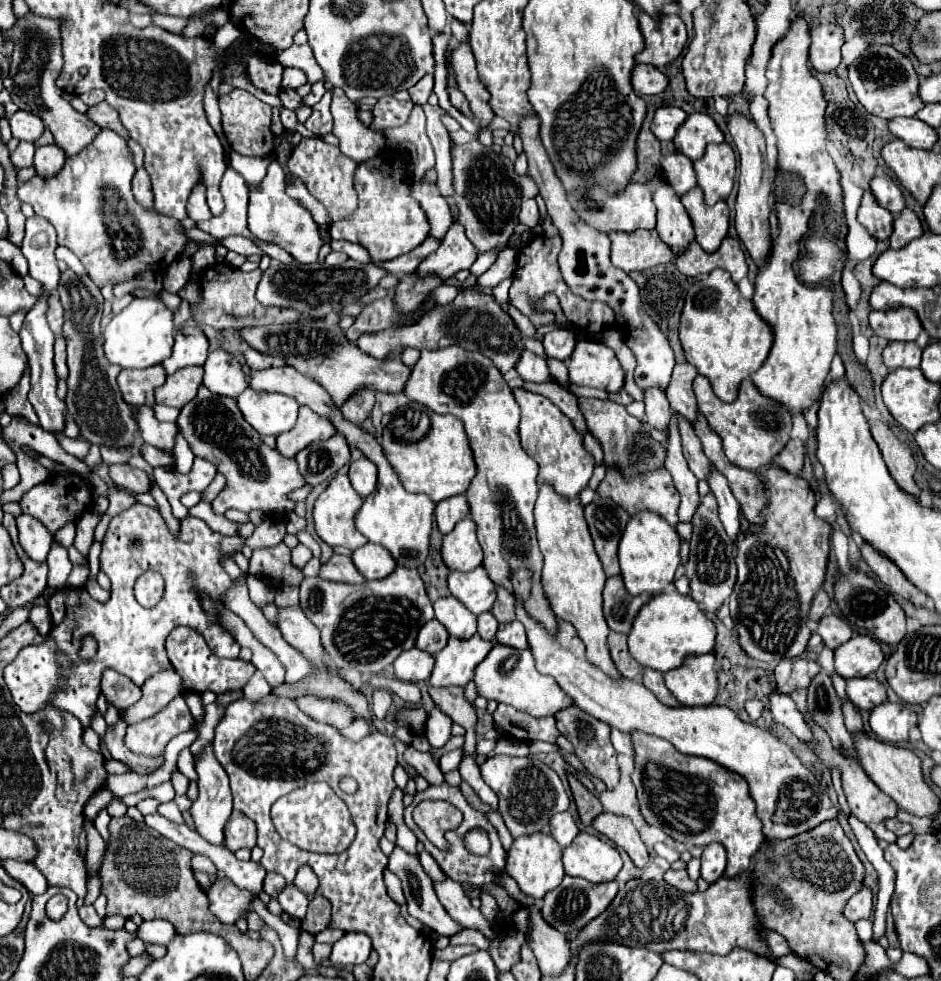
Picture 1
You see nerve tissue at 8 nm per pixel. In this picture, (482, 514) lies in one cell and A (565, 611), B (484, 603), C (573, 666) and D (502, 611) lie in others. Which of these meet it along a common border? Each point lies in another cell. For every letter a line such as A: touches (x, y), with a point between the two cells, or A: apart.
A: touches (541, 553)
B: touches (488, 575)
C: touches (529, 598)
D: touches (504, 586)

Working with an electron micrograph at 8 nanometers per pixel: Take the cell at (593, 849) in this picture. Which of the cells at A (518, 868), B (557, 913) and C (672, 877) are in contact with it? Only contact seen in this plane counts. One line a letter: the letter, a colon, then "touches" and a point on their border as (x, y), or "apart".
A: touches (562, 861)
B: touches (588, 880)
C: apart

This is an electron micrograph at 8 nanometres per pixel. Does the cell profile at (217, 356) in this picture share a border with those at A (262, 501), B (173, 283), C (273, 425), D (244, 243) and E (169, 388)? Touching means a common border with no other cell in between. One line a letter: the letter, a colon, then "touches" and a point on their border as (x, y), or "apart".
A: touches (218, 394)
B: apart
C: touches (240, 393)
D: apart
E: touches (202, 375)

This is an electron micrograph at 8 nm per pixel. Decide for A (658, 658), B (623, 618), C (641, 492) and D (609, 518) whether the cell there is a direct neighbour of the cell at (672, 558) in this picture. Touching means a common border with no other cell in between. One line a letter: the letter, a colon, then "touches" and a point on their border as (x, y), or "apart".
A: touches (662, 592)
B: touches (629, 592)
C: touches (657, 515)
D: touches (618, 545)

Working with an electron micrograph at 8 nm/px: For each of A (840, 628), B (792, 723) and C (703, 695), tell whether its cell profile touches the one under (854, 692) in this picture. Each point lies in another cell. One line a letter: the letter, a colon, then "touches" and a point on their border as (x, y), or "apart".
A: apart
B: apart
C: apart

